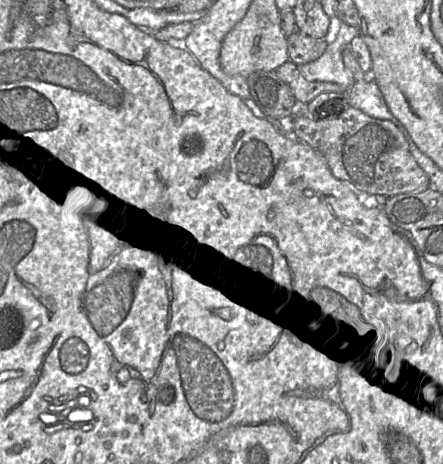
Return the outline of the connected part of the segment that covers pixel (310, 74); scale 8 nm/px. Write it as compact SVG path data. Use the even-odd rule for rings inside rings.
M341 22L337 37L327 45L324 53L317 60L298 66L301 74L310 82L332 82L349 89L355 82L352 73L342 60L342 51L359 34L359 28Z

